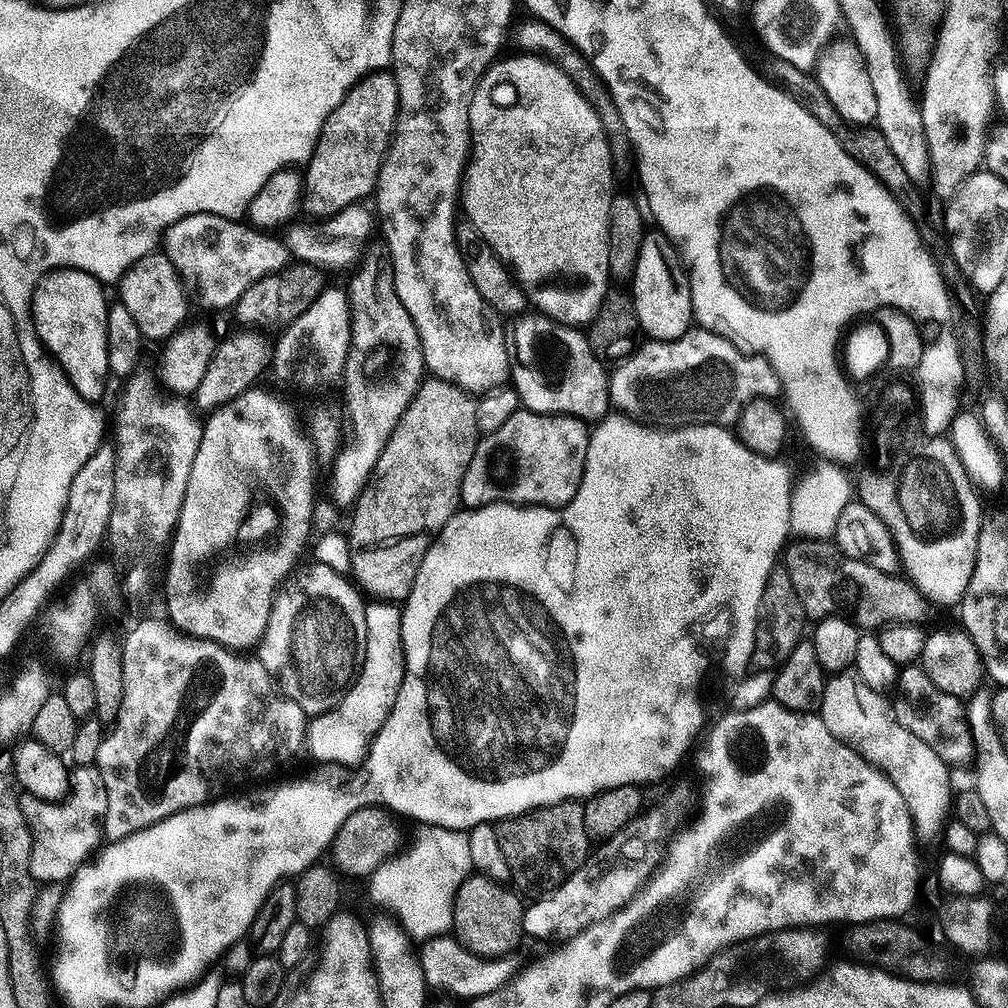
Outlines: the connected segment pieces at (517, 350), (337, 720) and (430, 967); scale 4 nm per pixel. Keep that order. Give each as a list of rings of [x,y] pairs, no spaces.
[[[543,314],[528,315],[517,319],[507,333],[510,384],[520,395],[521,405],[547,416],[571,416],[583,422],[603,420],[610,412],[610,372],[605,361],[594,354],[587,335]]]
[[[373,599],[365,603],[366,614],[366,650],[364,662],[356,681],[352,683],[352,689],[343,696],[335,708],[323,712],[321,716],[311,717],[306,724],[306,752],[309,752],[316,760],[324,764],[353,764],[359,766],[364,763],[364,757],[368,754],[368,747],[378,734],[378,730],[386,722],[390,710],[394,706],[394,698],[398,698],[398,690],[402,686],[404,677],[404,643],[402,642],[402,622],[400,614],[402,608],[399,603],[391,600]]]
[[[450,934],[427,938],[421,946],[417,957],[429,989],[466,1000],[505,989],[519,975],[524,964],[516,952],[497,957],[476,955]]]

